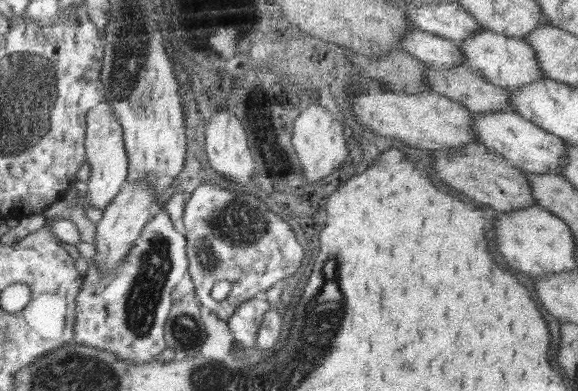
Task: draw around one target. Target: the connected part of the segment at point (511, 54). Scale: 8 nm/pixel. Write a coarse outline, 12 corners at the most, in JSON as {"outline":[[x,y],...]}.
{"outline":[[487,28],[461,41],[468,66],[502,88],[545,78],[524,38]]}

